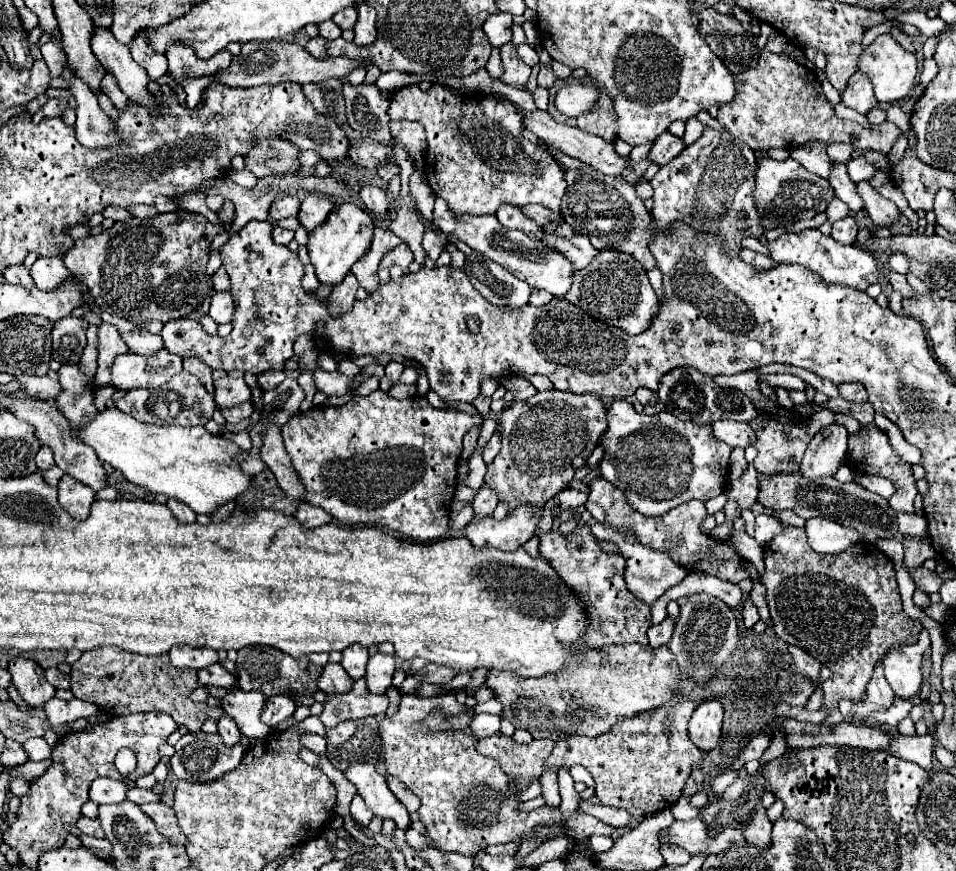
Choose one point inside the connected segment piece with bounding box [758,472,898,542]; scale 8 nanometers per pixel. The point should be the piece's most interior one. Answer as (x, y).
(848, 504)

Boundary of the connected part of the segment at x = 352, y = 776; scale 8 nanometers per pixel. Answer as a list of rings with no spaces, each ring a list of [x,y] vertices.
[[[354,762],[346,768],[346,778],[358,788],[358,794],[364,798],[366,806],[378,818],[392,818],[398,828],[408,830],[410,818],[404,804],[390,792],[384,776],[380,776],[372,762]]]

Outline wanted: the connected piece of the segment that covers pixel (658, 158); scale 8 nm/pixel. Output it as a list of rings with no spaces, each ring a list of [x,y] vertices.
[[[664,132],[652,142],[652,148],[648,152],[648,160],[652,160],[658,166],[664,166],[672,162],[680,152],[684,150],[684,140],[672,136],[670,132]]]

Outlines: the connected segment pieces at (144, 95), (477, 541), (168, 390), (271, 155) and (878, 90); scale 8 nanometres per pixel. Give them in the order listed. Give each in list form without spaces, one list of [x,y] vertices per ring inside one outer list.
[[[96,28],[92,36],[92,52],[106,68],[106,72],[116,76],[128,100],[134,100],[134,104],[146,104],[146,108],[154,104],[154,94],[148,90],[150,80],[146,70],[134,62],[128,46],[120,44],[110,30]]]
[[[518,506],[500,522],[496,522],[492,516],[479,521],[472,519],[464,528],[464,534],[476,548],[494,546],[498,550],[514,552],[534,536],[538,522],[540,518],[534,508]]]
[[[184,370],[180,374],[176,374],[168,384],[164,384],[158,390],[140,388],[140,390],[126,392],[120,400],[116,400],[116,406],[118,406],[118,410],[130,414],[138,422],[178,424],[178,426],[204,426],[216,410],[214,396],[202,386],[202,382],[196,376],[192,376]]]
[[[270,136],[254,144],[254,148],[244,156],[244,164],[254,176],[264,178],[270,174],[296,172],[300,168],[300,150],[294,148],[288,140],[278,140],[278,136]]]
[[[882,34],[878,36],[868,48],[862,50],[862,56],[858,58],[858,72],[870,76],[870,82],[874,86],[874,94],[876,94],[876,100],[880,104],[892,104],[896,100],[902,100],[910,88],[914,86],[914,80],[916,80],[916,72],[918,72],[918,66],[916,66],[916,56],[906,52],[894,38],[892,34]]]

